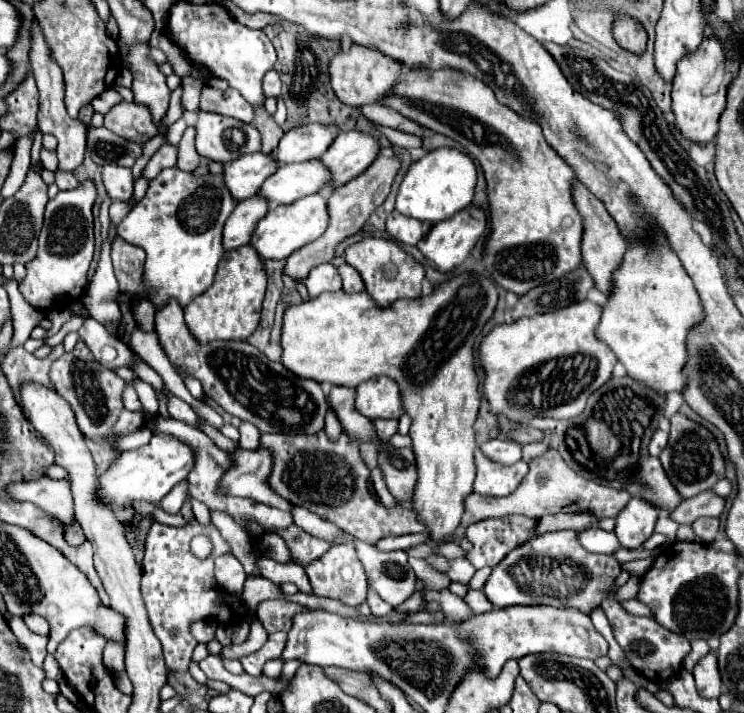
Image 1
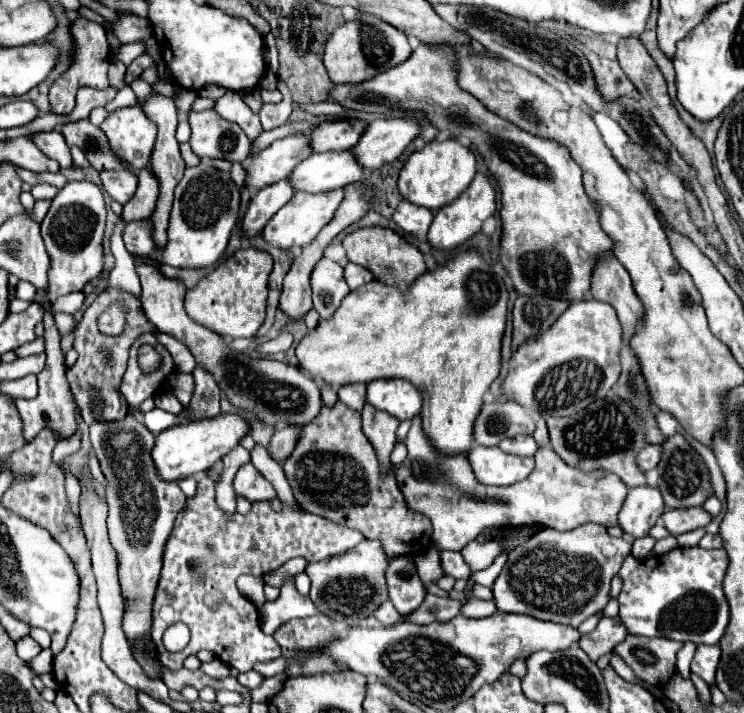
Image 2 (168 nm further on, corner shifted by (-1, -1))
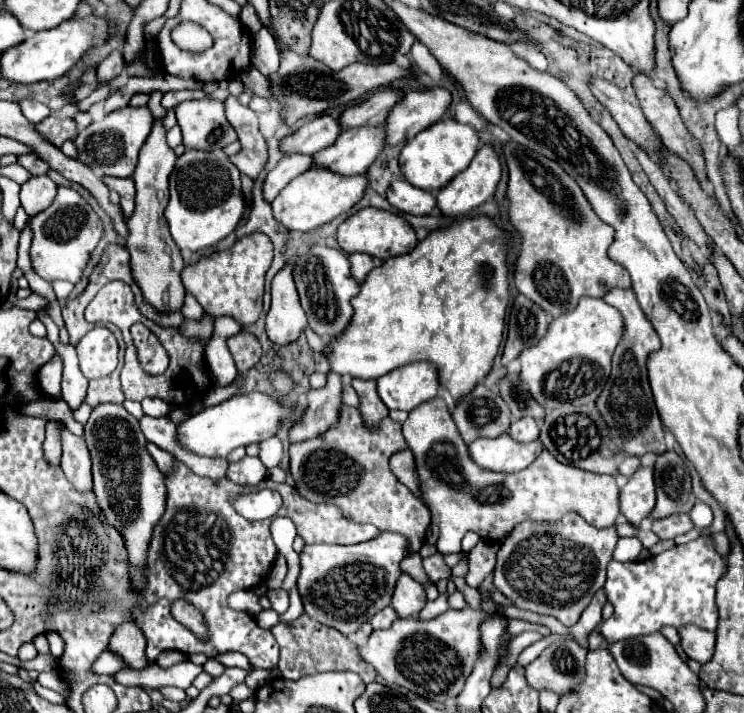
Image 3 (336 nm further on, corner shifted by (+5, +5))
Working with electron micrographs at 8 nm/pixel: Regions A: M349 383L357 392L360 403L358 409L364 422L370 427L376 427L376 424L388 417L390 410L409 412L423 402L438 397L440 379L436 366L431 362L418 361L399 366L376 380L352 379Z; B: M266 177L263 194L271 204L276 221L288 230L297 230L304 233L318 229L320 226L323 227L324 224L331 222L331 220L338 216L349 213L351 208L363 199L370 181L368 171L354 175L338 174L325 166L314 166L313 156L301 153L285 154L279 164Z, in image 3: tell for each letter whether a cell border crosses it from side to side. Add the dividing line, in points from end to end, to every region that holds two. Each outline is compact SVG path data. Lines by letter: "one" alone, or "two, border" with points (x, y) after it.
A: two, border (376, 380), (375, 391), (379, 399), (389, 410)
B: two, border (312, 164), (296, 176), (270, 202)

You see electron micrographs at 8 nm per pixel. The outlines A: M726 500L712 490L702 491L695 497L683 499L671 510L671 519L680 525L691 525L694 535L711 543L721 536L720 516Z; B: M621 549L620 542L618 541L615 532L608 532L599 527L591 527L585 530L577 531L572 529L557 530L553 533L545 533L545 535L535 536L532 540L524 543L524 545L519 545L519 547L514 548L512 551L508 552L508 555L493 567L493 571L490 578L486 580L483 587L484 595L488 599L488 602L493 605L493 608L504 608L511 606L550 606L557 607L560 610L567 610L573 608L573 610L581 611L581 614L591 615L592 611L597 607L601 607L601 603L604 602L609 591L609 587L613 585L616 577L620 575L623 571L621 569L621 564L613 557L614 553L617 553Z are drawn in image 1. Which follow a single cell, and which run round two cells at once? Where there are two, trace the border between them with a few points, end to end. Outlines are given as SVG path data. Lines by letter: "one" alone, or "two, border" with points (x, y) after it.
A: two, border (718, 518), (702, 516), (690, 524)
B: two, border (579, 531), (579, 542), (588, 550), (612, 555)

